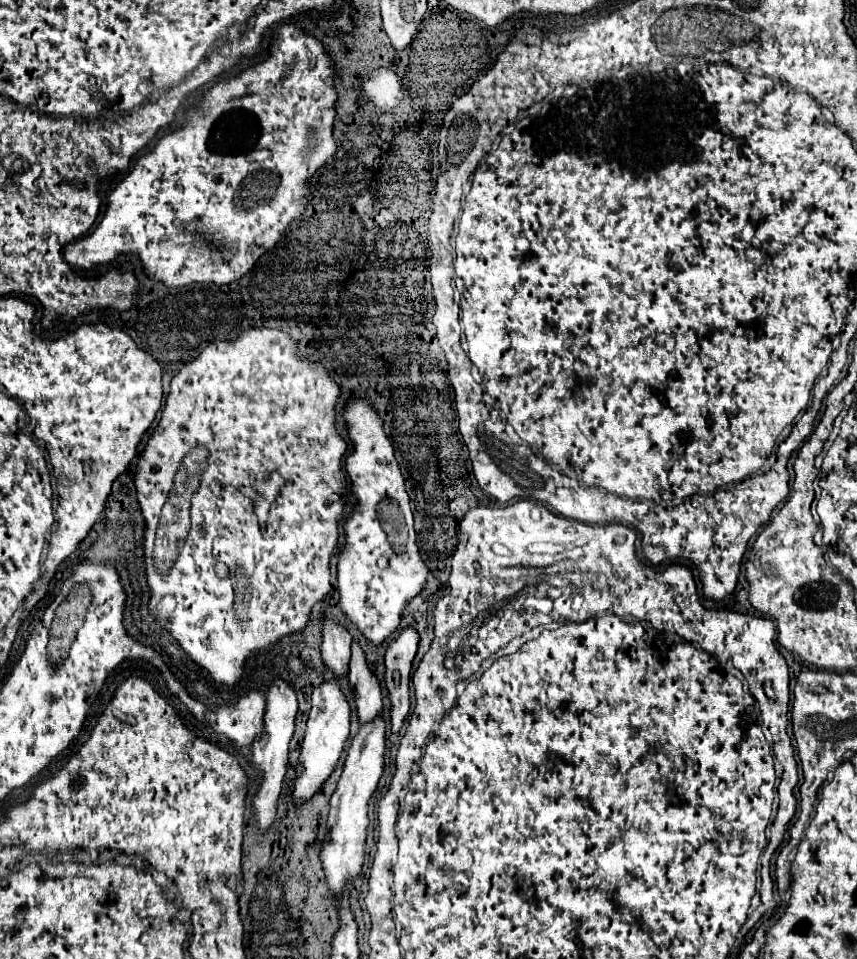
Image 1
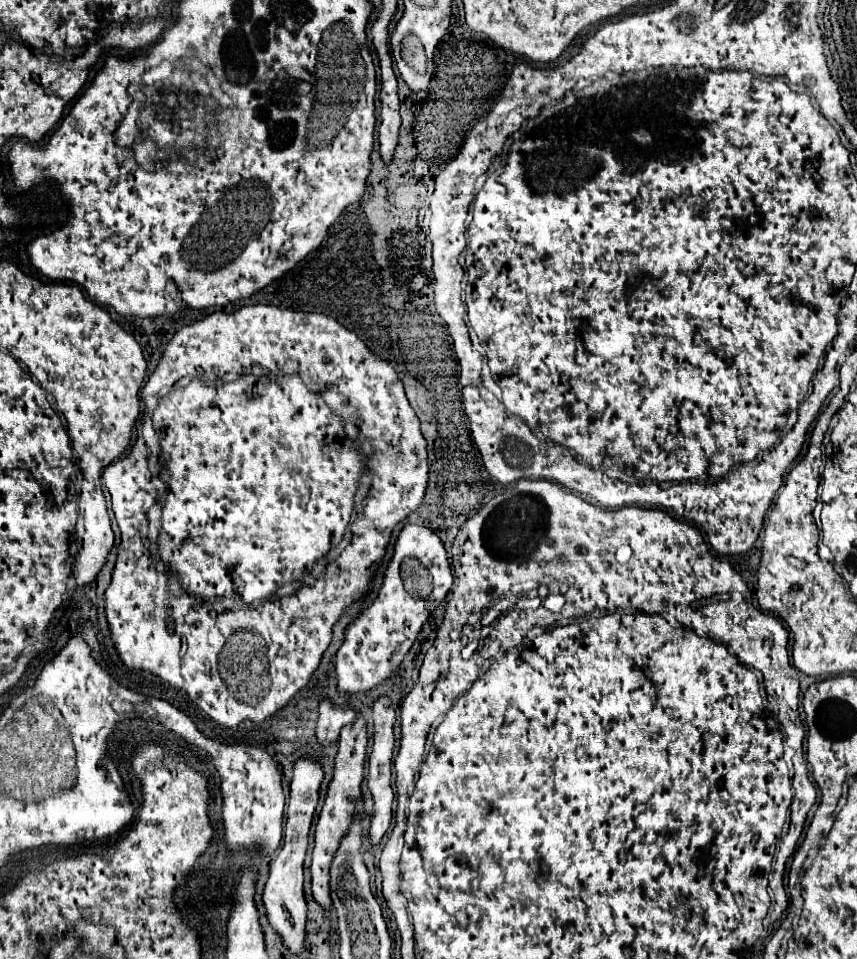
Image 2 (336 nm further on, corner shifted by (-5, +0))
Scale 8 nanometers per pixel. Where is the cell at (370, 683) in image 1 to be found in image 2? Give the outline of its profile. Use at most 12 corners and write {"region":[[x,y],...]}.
{"region":[[366,718],[340,732],[318,816],[312,894],[328,910],[328,868],[366,774]]}

